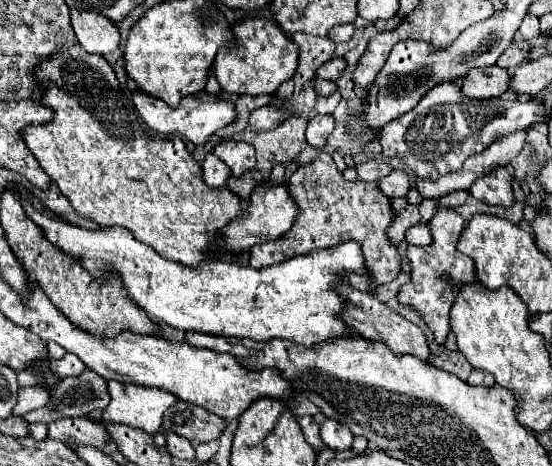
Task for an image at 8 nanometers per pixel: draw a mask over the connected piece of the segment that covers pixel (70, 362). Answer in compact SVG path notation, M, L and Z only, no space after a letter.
M65 353L65 357L63 359L53 359L51 363L49 363L49 367L51 367L51 371L59 377L59 379L63 379L63 377L75 377L75 375L79 375L79 373L83 373L87 367L79 361L79 357L75 357L75 355L71 355L71 353Z

